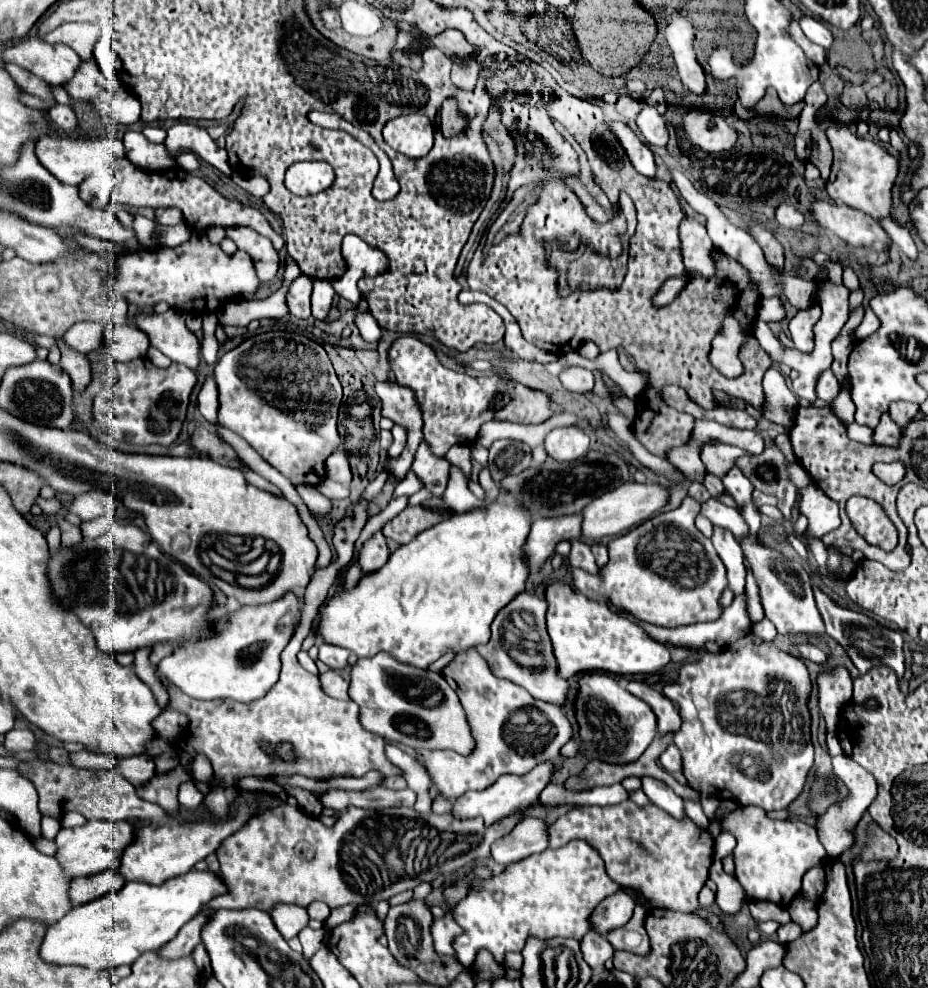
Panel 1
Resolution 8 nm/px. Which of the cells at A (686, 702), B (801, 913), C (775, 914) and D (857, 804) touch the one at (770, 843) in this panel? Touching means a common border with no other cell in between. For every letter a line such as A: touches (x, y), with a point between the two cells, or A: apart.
A: touches (753, 805)
B: touches (792, 900)
C: touches (770, 901)
D: touches (821, 841)

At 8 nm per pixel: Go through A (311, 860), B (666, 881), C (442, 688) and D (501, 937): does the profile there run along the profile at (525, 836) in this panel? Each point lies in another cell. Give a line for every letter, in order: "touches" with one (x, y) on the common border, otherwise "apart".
A: touches (504, 834)
B: touches (548, 837)
C: apart
D: touches (527, 856)

